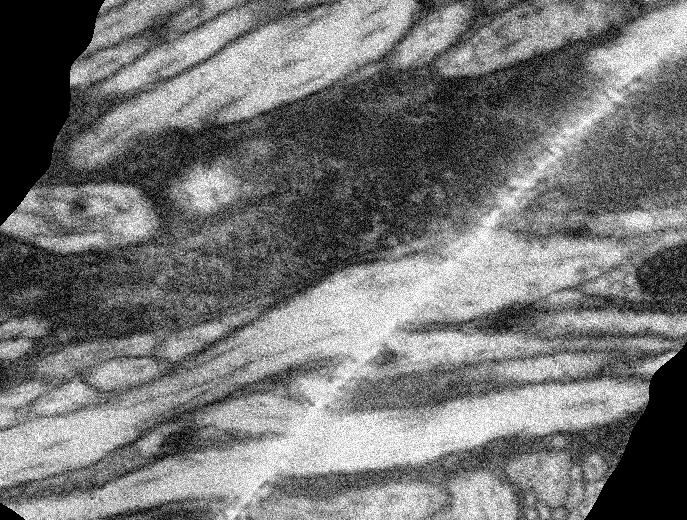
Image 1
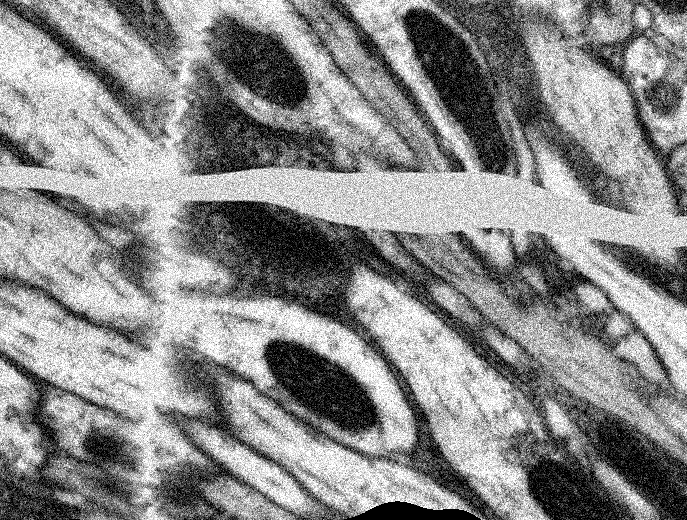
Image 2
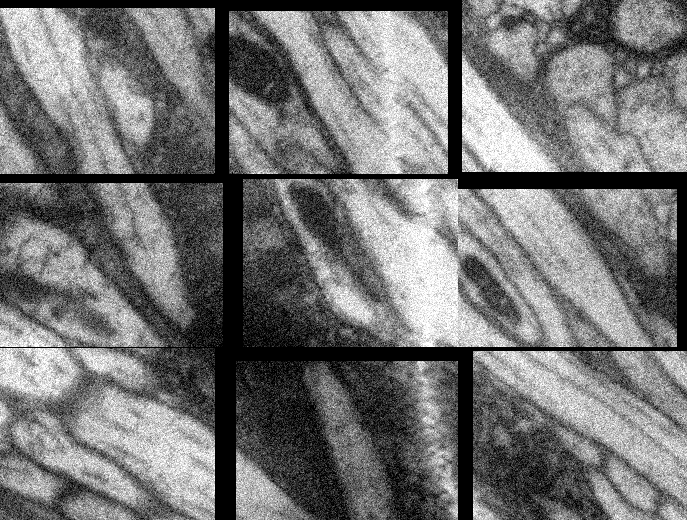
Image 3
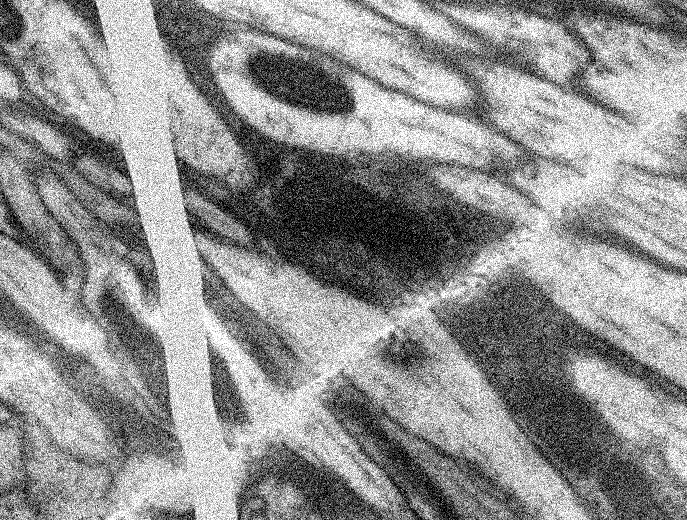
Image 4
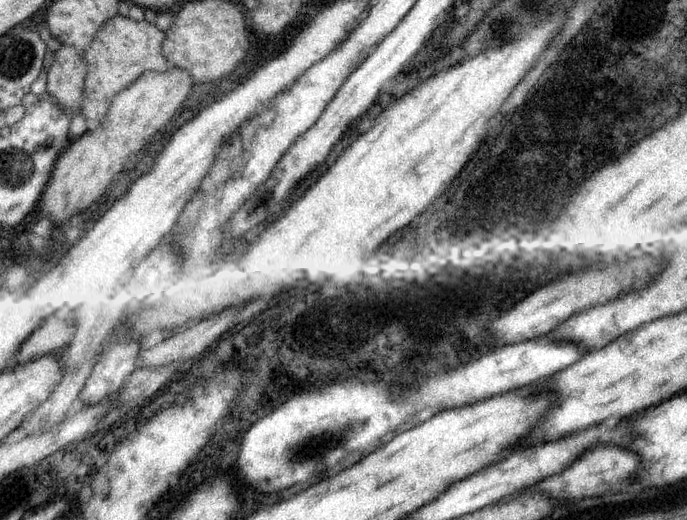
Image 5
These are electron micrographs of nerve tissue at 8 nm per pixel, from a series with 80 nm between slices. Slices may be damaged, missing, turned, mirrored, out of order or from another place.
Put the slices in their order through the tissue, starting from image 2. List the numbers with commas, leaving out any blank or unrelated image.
2, 4, 5, 1, 3

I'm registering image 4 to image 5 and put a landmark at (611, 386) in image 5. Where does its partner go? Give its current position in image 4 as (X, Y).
(587, 133)

